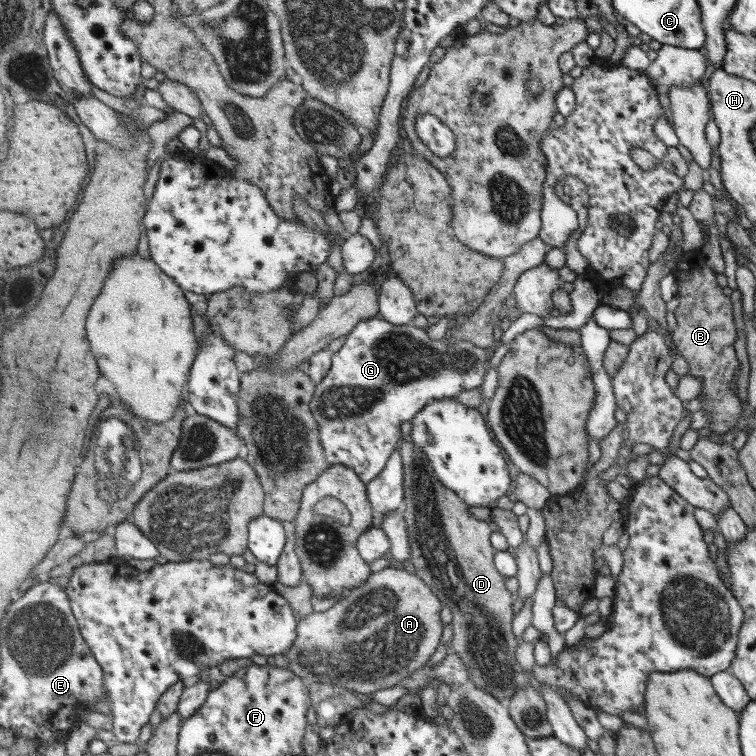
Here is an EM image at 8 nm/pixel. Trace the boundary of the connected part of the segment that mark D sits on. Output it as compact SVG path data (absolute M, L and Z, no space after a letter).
M413 441L401 442L399 447L404 462L406 490L406 502L402 510L408 522L412 543L416 548L412 553L410 568L433 589L440 597L441 603L451 611L454 631L452 650L469 668L470 676L474 680L473 685L508 704L517 690L529 685L529 674L519 666L515 658L515 652L521 646L521 640L515 636L511 626L515 620L513 604L516 598L505 583L506 577L496 567L494 560L496 550L491 546L493 528L486 519L475 518L469 510L470 504L438 479L426 452L420 451Z

